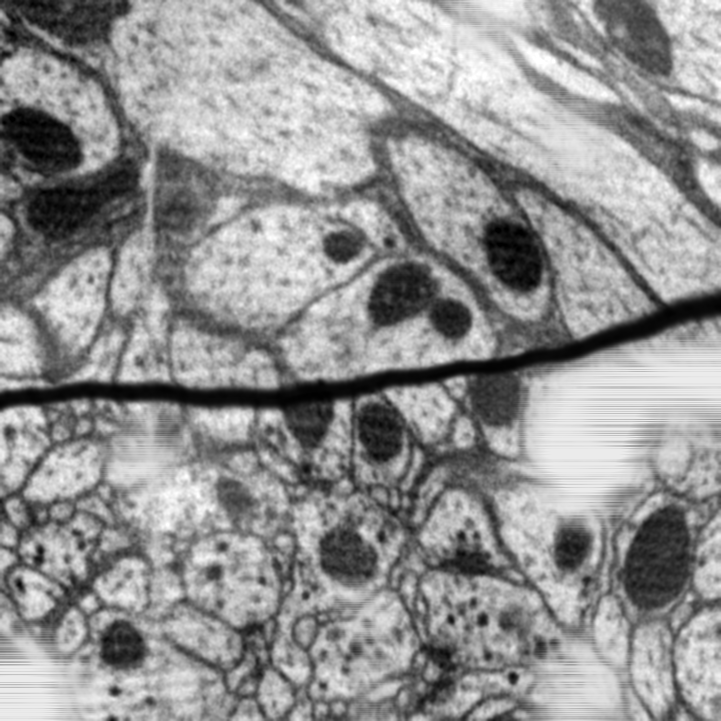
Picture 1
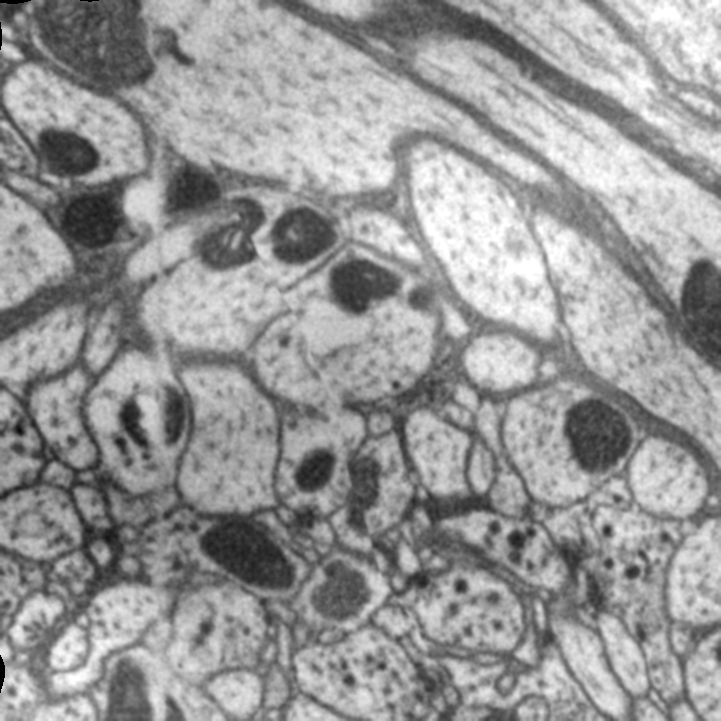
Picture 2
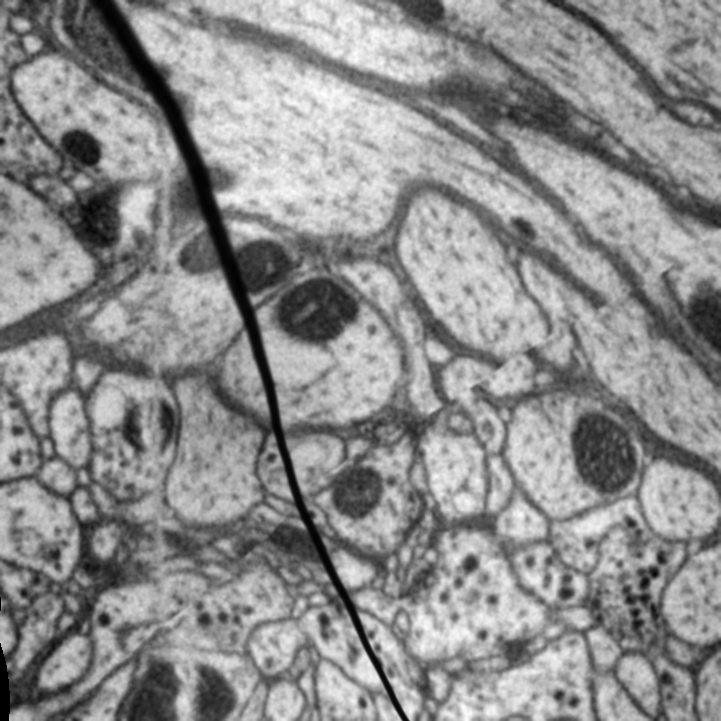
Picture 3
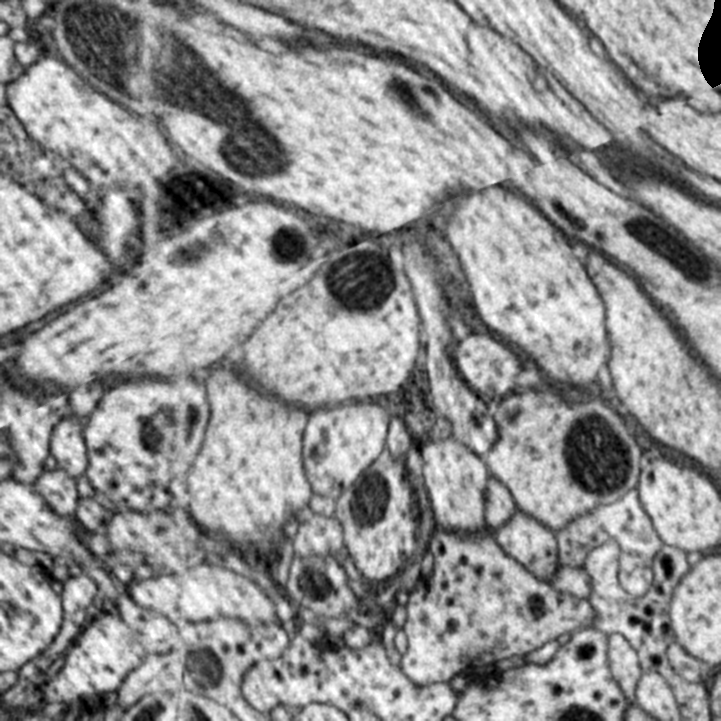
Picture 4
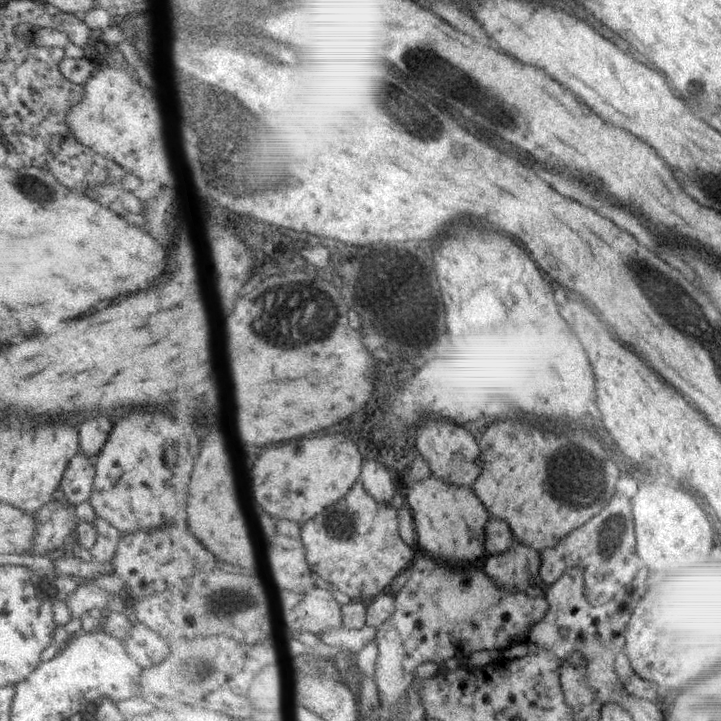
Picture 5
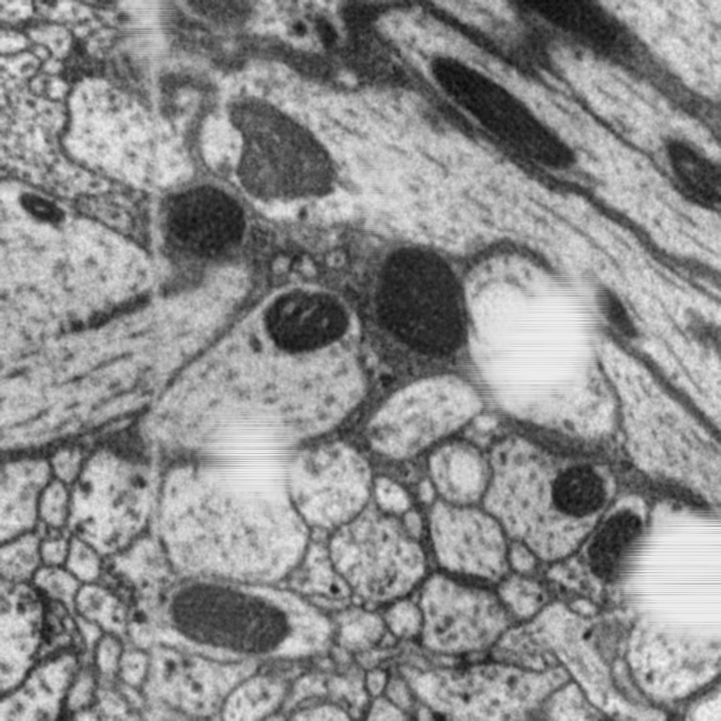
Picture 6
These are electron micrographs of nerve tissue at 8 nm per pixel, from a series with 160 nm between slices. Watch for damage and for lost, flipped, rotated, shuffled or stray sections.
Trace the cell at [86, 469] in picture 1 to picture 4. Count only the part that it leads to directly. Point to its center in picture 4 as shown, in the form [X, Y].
[13, 512]

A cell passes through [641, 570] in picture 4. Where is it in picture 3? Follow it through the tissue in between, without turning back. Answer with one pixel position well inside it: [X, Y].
[578, 541]

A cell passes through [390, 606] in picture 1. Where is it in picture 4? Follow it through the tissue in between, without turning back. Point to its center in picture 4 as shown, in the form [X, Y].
[307, 674]

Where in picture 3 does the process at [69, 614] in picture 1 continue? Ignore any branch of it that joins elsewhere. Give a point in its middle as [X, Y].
[65, 665]

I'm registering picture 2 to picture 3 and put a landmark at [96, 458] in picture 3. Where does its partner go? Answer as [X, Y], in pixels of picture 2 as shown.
[92, 474]

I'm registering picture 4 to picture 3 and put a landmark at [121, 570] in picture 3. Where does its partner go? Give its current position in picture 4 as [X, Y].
[140, 558]

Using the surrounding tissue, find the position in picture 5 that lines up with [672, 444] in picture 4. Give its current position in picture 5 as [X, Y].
[659, 450]

